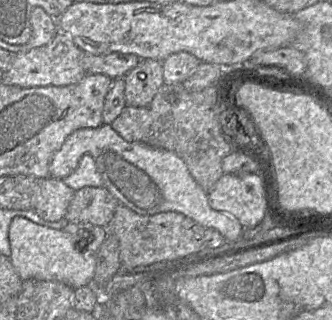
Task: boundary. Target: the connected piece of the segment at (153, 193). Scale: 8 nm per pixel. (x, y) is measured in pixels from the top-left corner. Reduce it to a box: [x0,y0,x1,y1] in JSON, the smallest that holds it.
[49,125,244,242]

